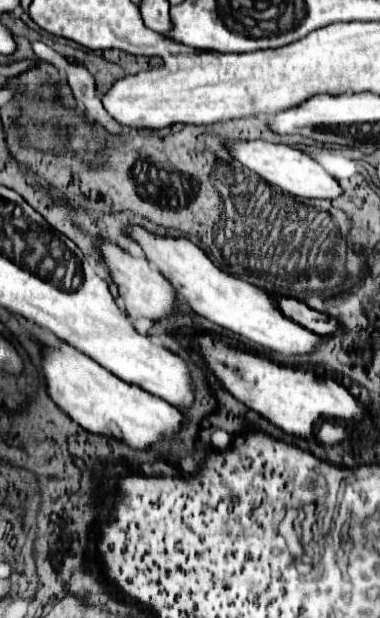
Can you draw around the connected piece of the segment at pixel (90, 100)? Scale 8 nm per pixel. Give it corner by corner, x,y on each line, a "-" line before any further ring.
68,64
66,66
66,76
68,76
68,82
72,86
72,92
76,96
76,100
82,104
82,108
110,134
114,136
120,136
122,130
120,126
110,120
110,118
104,118
104,108
102,108
102,102
100,102
100,96
96,94
96,86
94,86
94,76
90,72
86,72
86,68
82,66
74,66
74,64

